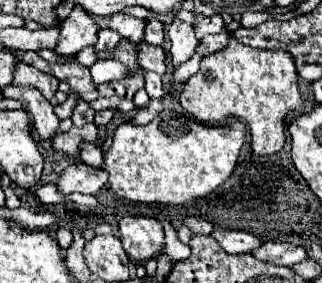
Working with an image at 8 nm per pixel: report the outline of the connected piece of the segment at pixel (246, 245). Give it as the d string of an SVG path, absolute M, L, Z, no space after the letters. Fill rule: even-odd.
M214 229L210 235L220 243L220 247L226 253L250 253L250 251L258 249L258 245L262 245L262 241L258 237L254 237L252 233L246 233L246 231Z

